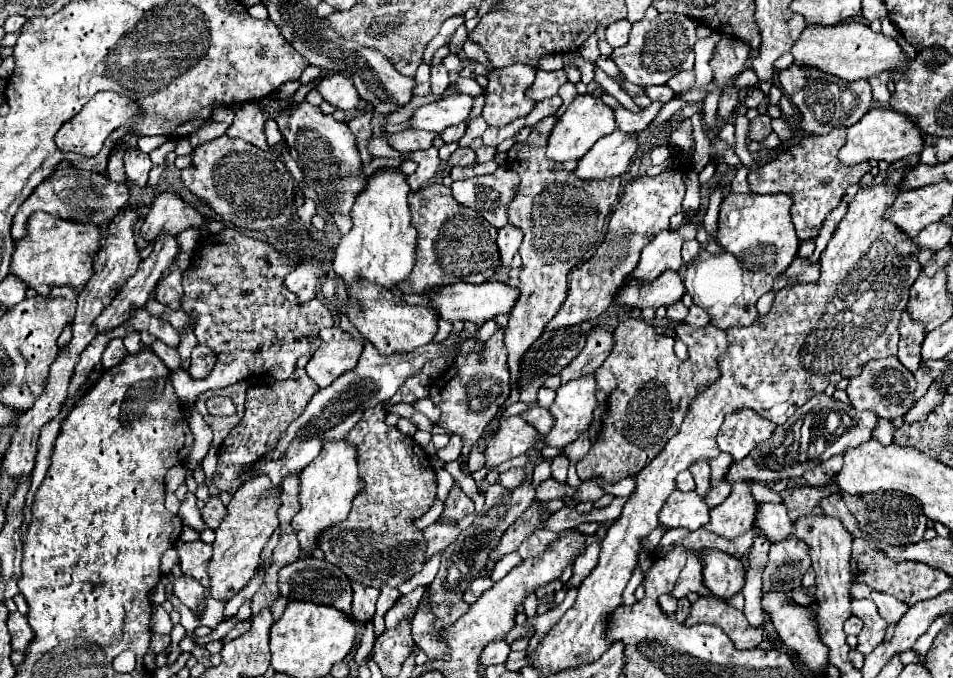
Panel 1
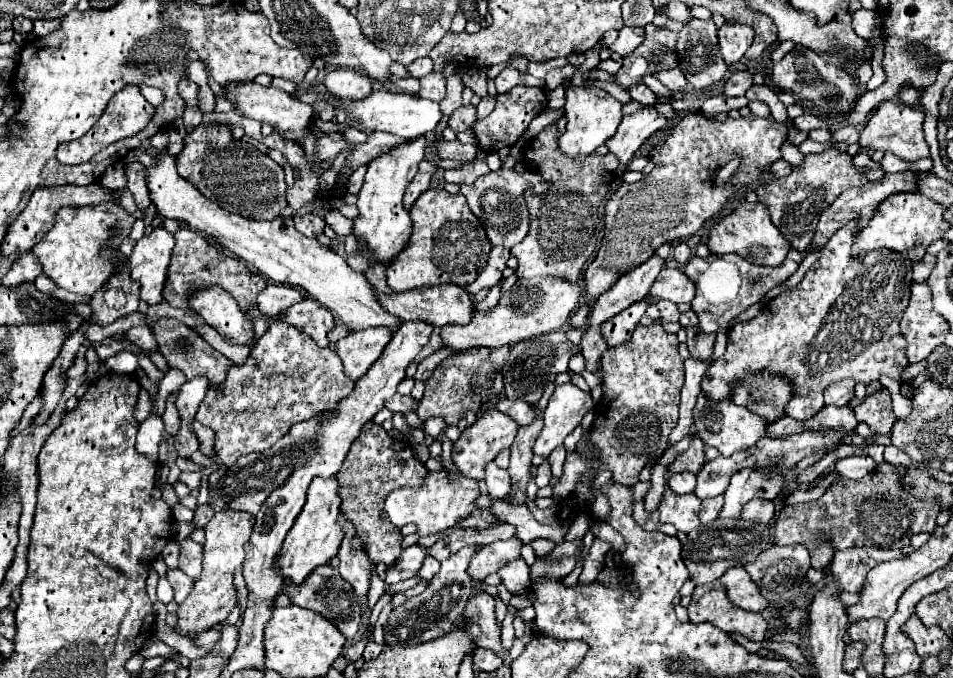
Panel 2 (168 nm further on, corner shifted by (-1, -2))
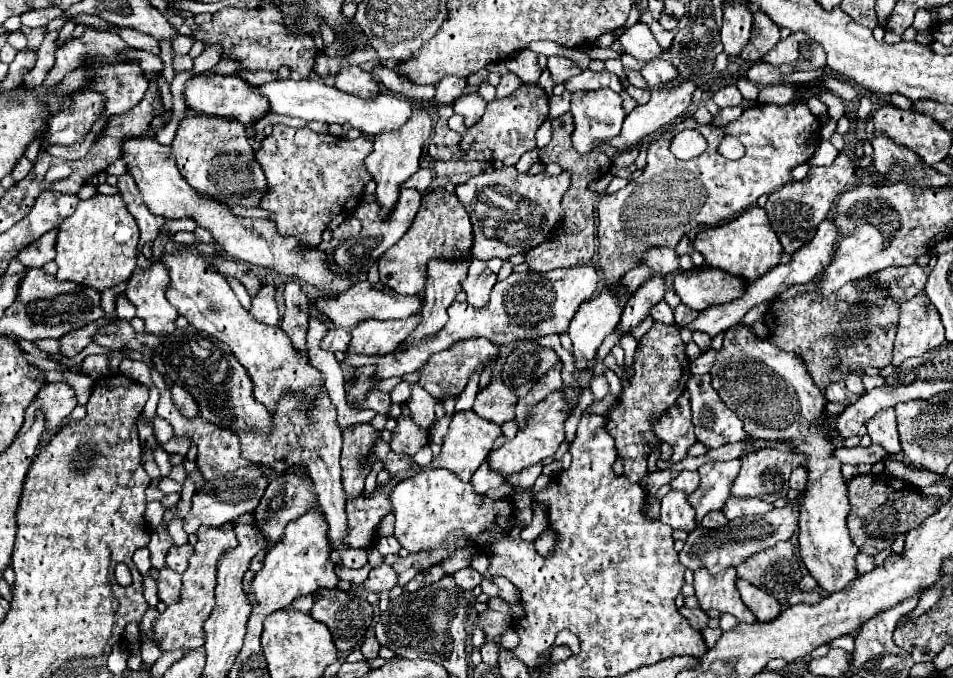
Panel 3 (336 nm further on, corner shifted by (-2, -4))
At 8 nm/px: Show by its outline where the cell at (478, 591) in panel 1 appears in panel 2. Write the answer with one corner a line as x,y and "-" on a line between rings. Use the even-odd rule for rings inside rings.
486,591
470,597
464,607
464,615
470,617
468,633
472,635
472,639
476,639
476,645
504,655
500,645
500,627
496,625
494,617
494,597

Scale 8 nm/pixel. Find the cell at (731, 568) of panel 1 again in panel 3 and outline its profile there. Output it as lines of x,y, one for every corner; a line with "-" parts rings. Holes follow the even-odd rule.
743,579
737,581
737,589
739,589
745,605
755,613
757,621
767,623
767,621
773,621
773,619
779,617
781,605
779,605
779,601
775,597
771,597
769,593
763,593
761,589
757,589
755,585
751,585
751,583
743,581

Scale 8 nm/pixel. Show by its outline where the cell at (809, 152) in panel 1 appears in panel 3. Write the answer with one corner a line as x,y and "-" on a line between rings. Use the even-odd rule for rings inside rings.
839,153
829,167
813,167
811,173
803,181
787,183
779,191
771,193
767,199
765,211
767,211
773,231
779,237
779,243
783,245
783,251
791,255
791,253
795,253
795,249
799,249
801,245
811,241
817,225
827,217
827,213
833,207
833,203
837,201
837,197
843,191
847,191
845,187
855,185
857,181
859,179
855,177
853,161
847,155

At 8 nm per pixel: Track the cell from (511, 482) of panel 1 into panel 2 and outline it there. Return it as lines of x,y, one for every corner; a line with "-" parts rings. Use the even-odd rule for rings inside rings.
488,463
486,465
486,477
484,477
486,485
488,485
488,493
496,499
504,499
504,495
510,489
510,475
508,471
500,469
496,463

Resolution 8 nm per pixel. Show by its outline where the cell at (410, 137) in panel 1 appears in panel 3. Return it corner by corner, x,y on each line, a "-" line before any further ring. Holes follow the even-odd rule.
275,125
273,133
265,137
261,141
259,151
255,151
255,159
261,165
267,179
267,191
259,207
269,211
269,221
277,225
279,235
295,237
299,241
299,247
303,249
317,247
321,243
323,231
337,229
359,207
363,189
371,181
371,175
367,175
367,169
365,169
365,157
371,153
371,149
373,149
371,139
365,135
351,141
345,137
333,137
329,133
325,135
315,133
309,127
293,129
293,127

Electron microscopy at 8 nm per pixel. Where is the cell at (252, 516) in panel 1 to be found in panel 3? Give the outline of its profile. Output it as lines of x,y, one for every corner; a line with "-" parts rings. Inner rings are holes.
229,523
225,529
217,527
199,527
197,531
197,545
193,547
195,553
189,559
189,567
183,573
183,587
179,601
175,605
169,605
165,611
157,615
157,621
153,623
153,639
159,645
161,651
175,651
175,649
197,649
203,645
203,623
211,615
211,609
215,605
213,589
215,589
215,569
217,559
225,549
235,545
235,531

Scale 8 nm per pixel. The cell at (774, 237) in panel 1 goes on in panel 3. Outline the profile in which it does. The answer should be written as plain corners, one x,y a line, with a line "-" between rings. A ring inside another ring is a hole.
751,207
737,219
719,225
719,227
709,227
701,233
697,233
695,241
691,243
695,251
699,251
705,257
705,263
709,267
717,267
721,271
741,275
747,281
755,281
763,277
763,273
771,271
781,255
783,249
779,245
779,239
775,237
775,231
769,225
769,219
761,207

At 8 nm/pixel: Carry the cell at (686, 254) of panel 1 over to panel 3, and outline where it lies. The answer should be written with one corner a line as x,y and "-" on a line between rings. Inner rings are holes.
651,247
651,249
647,249
639,263
647,265
651,271
661,273
661,275
669,275
679,267
677,253
675,253
675,249
669,249
669,247

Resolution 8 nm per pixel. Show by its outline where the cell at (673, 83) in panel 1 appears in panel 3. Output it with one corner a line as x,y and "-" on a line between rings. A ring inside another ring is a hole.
663,59
649,61
639,73
643,75
643,79
647,81
647,85
651,89
669,85
669,83
673,83
677,79
677,67
673,67
669,61
663,61

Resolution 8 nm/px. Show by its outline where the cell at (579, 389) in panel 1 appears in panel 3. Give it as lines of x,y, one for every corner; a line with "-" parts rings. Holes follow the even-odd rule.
567,389
567,391
555,391
547,399
543,399
539,405
535,405
535,409
531,409
531,413
525,421
525,427
519,429
515,439
503,443
501,447
497,447
489,453
489,457
487,457
489,469
503,477
509,477
513,473
519,473
521,469
527,469
527,467
547,459
547,457
553,457
555,451
559,449
561,441
565,439
563,423
569,415
567,413
569,403
577,403
577,401
579,401
579,393
575,389

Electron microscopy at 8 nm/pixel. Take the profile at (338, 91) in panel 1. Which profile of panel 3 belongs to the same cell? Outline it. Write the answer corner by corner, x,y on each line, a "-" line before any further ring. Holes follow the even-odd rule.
355,65
343,69
337,75
335,87
339,91
345,91
345,93
361,97
361,99
373,99
381,93
381,85
377,83
377,79
371,73
363,71
361,67
355,67

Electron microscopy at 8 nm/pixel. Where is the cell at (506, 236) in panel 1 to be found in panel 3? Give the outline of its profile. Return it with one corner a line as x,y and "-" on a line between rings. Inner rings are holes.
471,261
469,273
463,281
463,291
467,293
467,303
473,307
485,307
489,303
489,295
493,285
497,283
497,275
487,269
485,261

